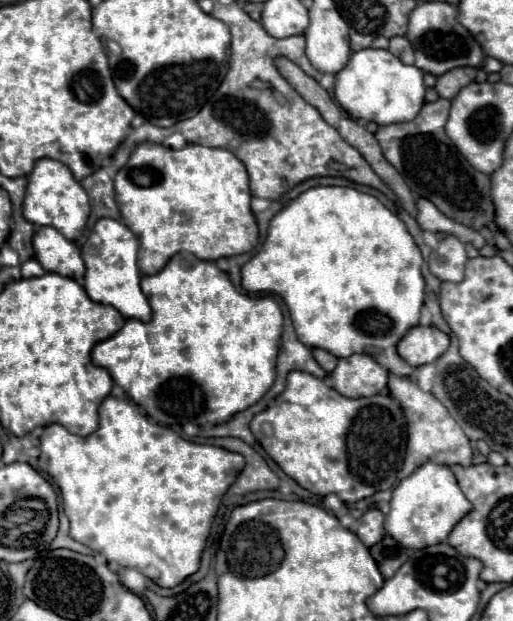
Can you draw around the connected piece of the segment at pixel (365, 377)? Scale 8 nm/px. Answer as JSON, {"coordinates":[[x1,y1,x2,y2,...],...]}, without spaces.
{"coordinates":[[354,354,338,360,330,380,334,390,338,390,342,396,362,398,384,392,388,384,388,372,372,356]]}

